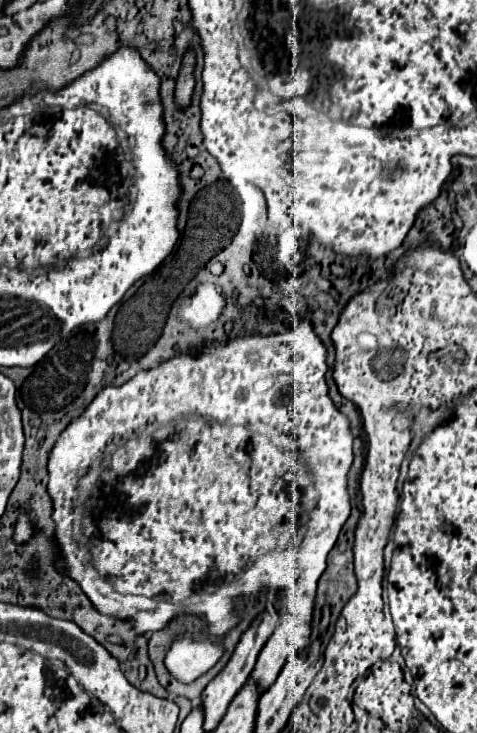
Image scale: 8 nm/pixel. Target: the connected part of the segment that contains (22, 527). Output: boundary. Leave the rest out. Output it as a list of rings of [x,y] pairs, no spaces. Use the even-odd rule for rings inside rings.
[[[20,518],[18,520],[18,524],[16,524],[16,532],[14,532],[14,540],[20,544],[20,542],[26,542],[28,538],[30,538],[30,534],[32,534],[32,528],[30,528],[30,524],[28,524],[28,518]]]

